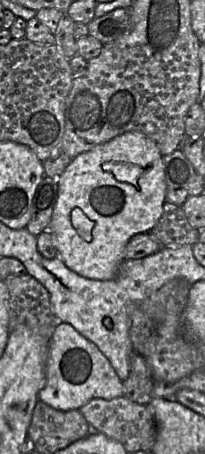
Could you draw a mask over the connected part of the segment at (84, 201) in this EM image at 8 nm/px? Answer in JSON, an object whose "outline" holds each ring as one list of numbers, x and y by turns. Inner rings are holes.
{"outline":[[138,131,125,132,110,141,82,152,71,160,58,179,58,198,49,230,58,256,80,276,111,280,125,260,124,251,135,234,148,233,159,221,166,202,167,184,163,155,157,144]]}

